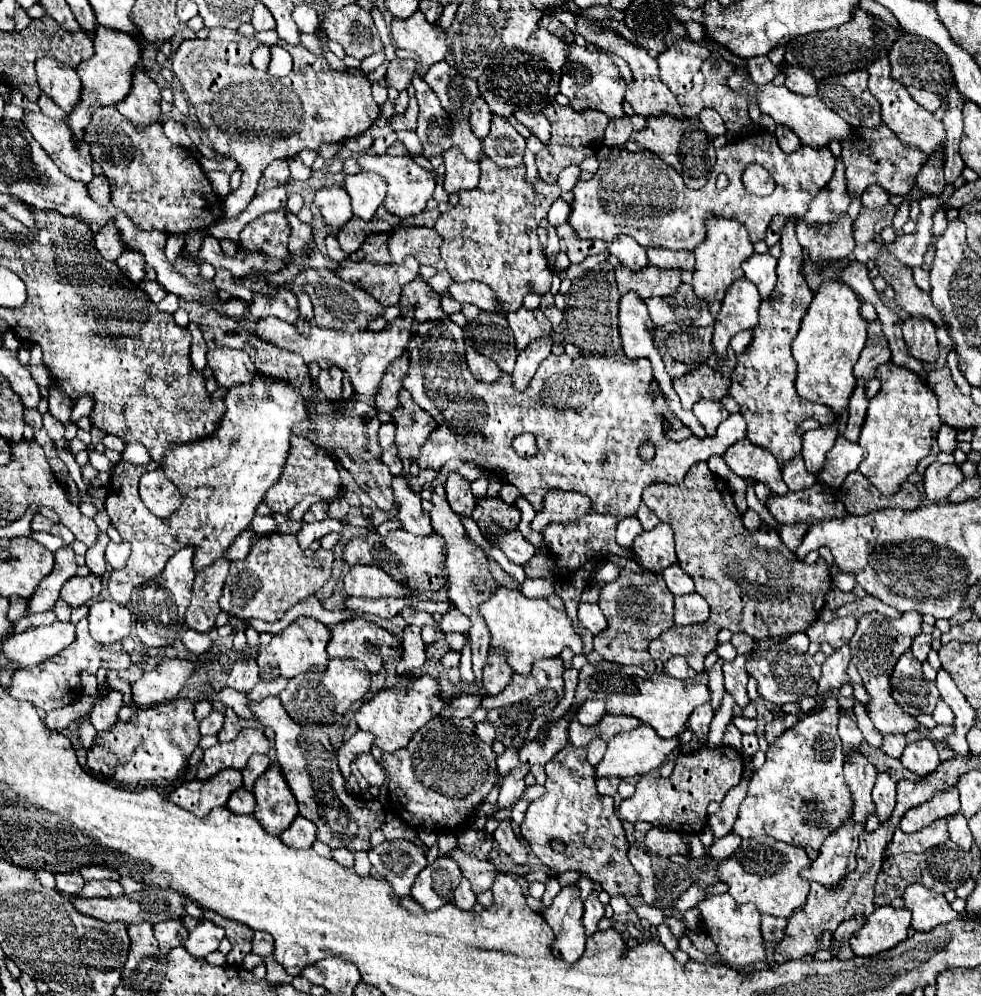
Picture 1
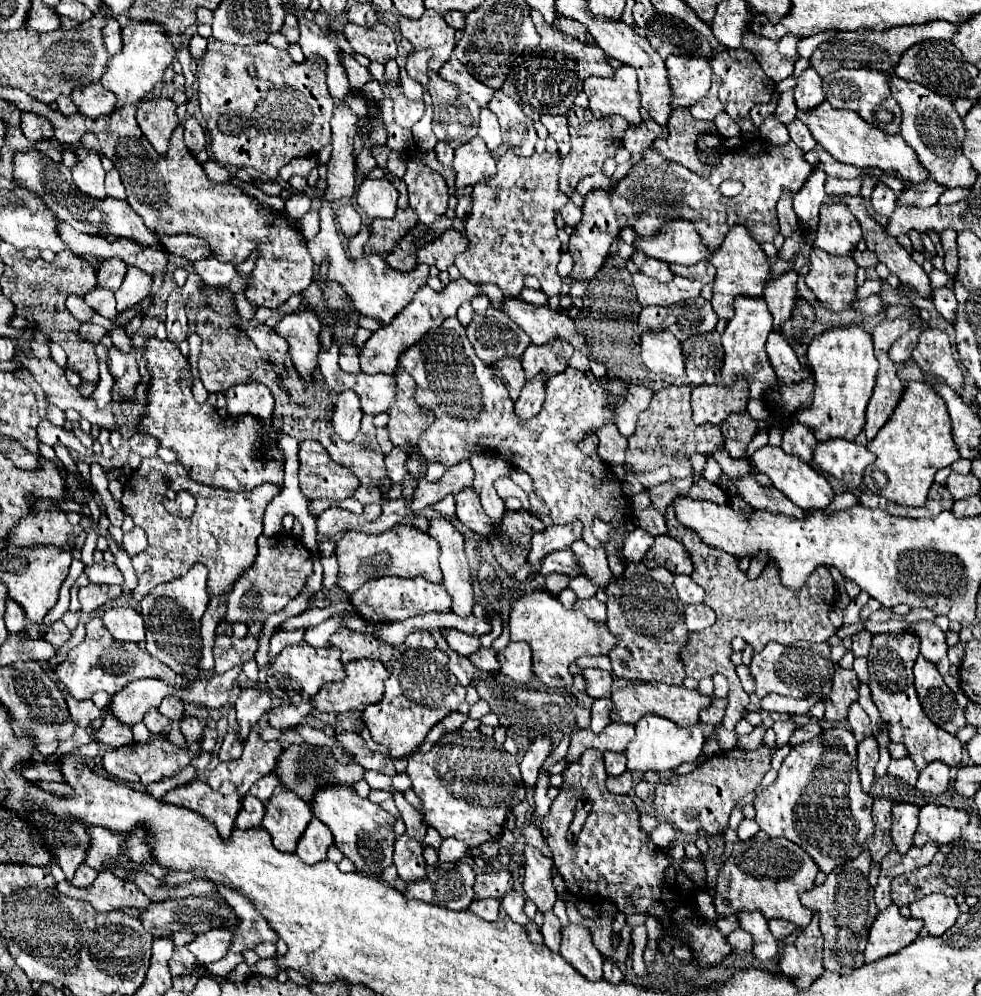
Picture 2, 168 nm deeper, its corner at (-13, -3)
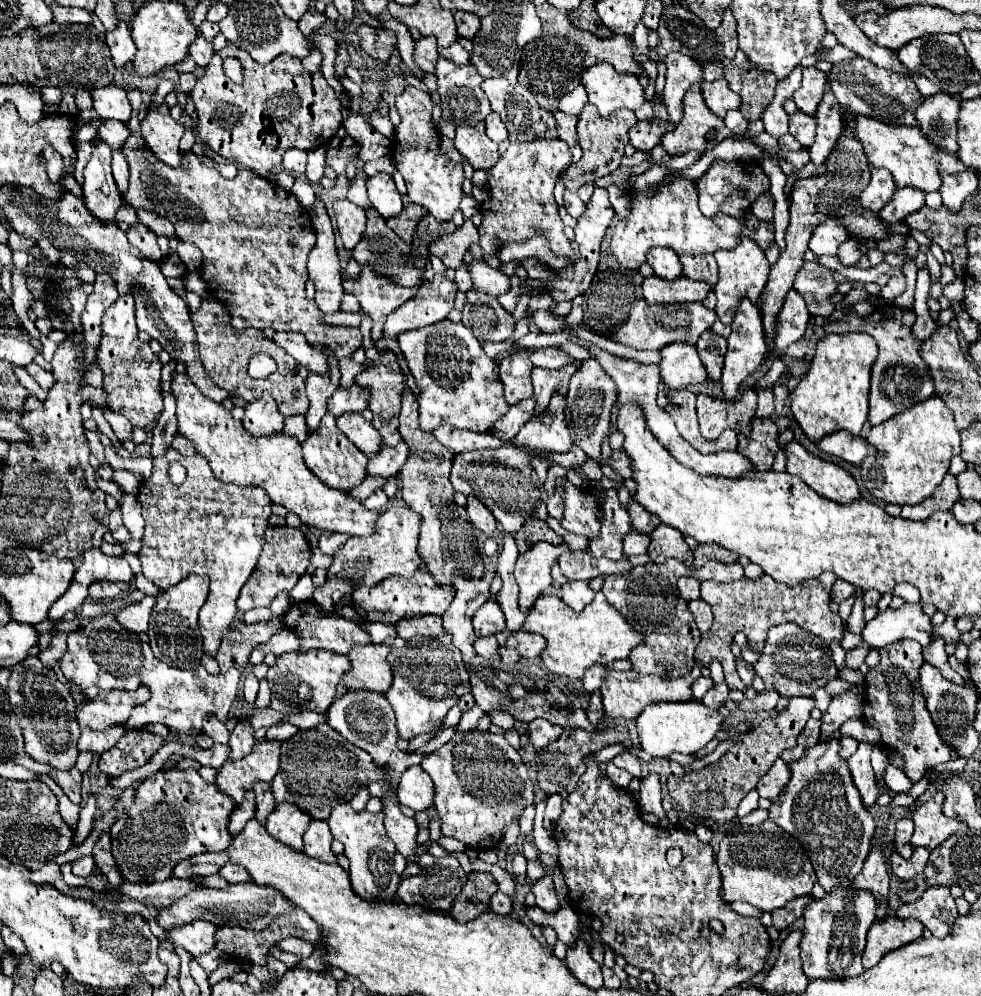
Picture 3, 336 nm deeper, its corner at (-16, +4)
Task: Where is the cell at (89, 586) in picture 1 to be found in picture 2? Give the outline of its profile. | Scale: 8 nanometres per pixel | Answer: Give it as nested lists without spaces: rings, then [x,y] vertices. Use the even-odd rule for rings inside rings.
[[[89,584],[79,590],[79,602],[83,612],[95,612],[109,600],[117,600],[121,596],[121,586],[101,586]]]

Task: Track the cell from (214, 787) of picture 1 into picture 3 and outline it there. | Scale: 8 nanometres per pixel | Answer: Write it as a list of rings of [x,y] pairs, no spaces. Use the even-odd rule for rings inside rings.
[[[174,767],[170,771],[158,771],[156,775],[144,779],[136,789],[134,807],[128,811],[128,815],[118,817],[118,821],[110,829],[112,855],[118,869],[122,871],[122,877],[126,881],[164,881],[172,875],[172,869],[178,861],[206,851],[224,851],[232,841],[228,819],[234,809],[236,801],[218,791],[214,783],[204,781],[196,769],[182,771]]]

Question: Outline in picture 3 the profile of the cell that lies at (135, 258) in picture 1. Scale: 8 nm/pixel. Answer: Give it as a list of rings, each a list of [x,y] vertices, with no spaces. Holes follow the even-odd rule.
[[[126,293],[102,317],[102,339],[98,347],[100,367],[104,371],[104,391],[108,393],[108,407],[122,413],[136,427],[152,425],[162,411],[160,369],[162,363],[147,343],[140,341],[134,321],[134,297]]]

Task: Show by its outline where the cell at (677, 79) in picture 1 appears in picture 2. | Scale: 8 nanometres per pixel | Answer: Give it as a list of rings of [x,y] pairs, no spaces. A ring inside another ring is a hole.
[[[669,56],[665,60],[669,88],[671,88],[671,106],[689,108],[701,100],[711,86],[711,64],[705,58],[681,58]]]

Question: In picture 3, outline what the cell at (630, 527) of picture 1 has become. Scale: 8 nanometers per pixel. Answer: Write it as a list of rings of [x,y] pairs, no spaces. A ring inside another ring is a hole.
[[[630,531],[624,539],[624,553],[626,555],[642,555],[648,549],[650,535],[640,535],[638,531]]]

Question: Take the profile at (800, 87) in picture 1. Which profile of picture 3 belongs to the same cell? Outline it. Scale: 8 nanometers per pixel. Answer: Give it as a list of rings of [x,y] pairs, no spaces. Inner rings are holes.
[[[804,67],[802,85],[792,97],[796,107],[806,115],[814,115],[816,107],[820,105],[820,99],[824,97],[824,87],[826,87],[826,75],[816,67]]]

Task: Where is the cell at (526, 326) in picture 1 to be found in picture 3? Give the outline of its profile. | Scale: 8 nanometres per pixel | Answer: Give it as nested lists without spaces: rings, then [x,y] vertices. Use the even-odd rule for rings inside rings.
[[[578,361],[566,365],[564,369],[532,369],[532,383],[534,383],[534,399],[536,399],[536,413],[544,411],[548,407],[550,395],[554,391],[560,391],[566,395],[568,383],[572,373],[578,369]]]

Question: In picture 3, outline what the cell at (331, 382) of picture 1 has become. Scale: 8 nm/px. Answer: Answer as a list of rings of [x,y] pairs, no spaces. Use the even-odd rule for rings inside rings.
[[[344,413],[340,417],[336,417],[338,429],[360,449],[364,451],[368,457],[376,455],[380,451],[382,445],[382,437],[380,433],[372,427],[370,421],[366,421],[362,415],[358,413]]]

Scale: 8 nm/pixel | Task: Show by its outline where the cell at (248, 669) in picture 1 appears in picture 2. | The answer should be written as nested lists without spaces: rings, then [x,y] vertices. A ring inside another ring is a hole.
[[[259,688],[241,690],[241,694],[235,702],[237,724],[239,724],[237,736],[239,736],[241,744],[247,742],[251,728],[263,718],[263,714],[269,710],[269,706],[271,706],[271,696],[265,690],[259,690]]]

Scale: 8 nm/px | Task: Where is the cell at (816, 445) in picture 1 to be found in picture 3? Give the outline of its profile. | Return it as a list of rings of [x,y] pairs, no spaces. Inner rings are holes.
[[[828,333],[818,341],[810,371],[790,393],[790,411],[810,441],[840,429],[860,435],[868,415],[872,361],[876,361],[876,341],[870,335]]]

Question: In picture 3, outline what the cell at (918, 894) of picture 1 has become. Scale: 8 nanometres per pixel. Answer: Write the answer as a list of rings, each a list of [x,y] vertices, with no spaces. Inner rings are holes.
[[[930,887],[914,903],[904,903],[902,907],[898,907],[896,915],[900,919],[920,919],[934,937],[946,937],[958,917],[958,911],[948,887]]]

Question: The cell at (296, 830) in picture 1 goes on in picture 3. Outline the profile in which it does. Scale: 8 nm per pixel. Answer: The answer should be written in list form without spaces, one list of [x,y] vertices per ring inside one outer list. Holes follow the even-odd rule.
[[[312,819],[310,827],[304,833],[304,853],[310,855],[312,859],[324,861],[324,863],[334,863],[336,855],[330,851],[330,843],[332,843],[332,833],[326,821],[320,819]]]

